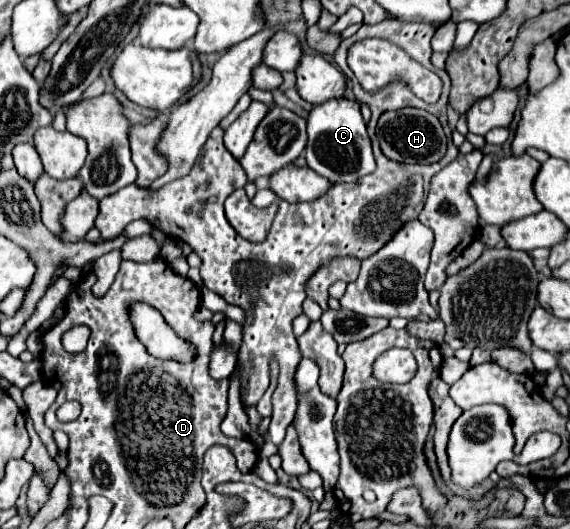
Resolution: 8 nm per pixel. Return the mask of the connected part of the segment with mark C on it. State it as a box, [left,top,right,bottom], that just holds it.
[306,98,376,184]

